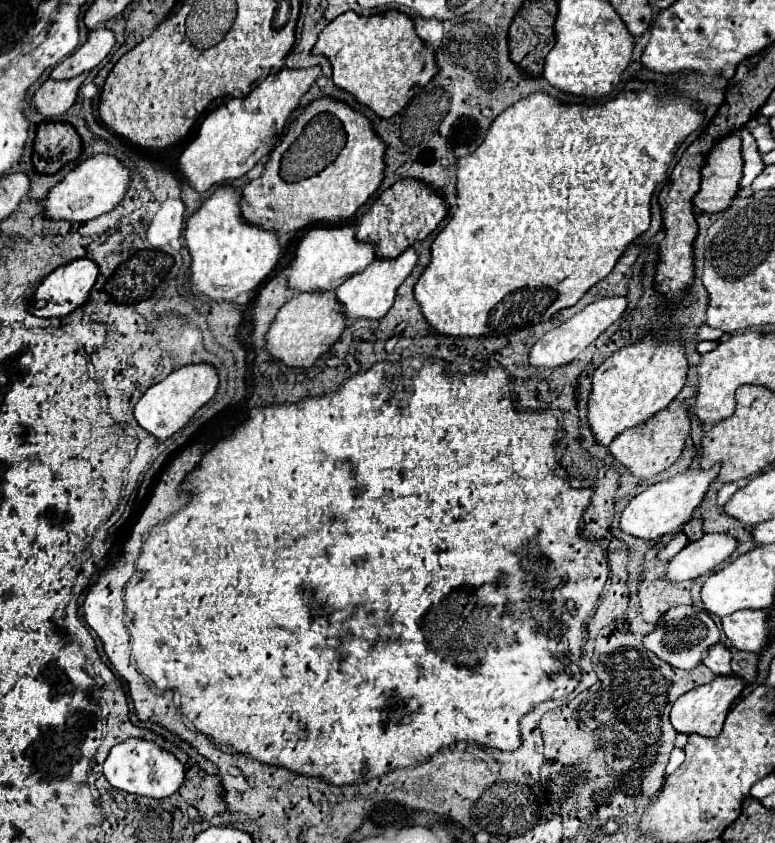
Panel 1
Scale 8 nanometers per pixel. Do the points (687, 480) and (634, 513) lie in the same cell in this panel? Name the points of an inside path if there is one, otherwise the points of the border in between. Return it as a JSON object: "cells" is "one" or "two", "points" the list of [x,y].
{"cells":"one","points":[[660,502]]}

